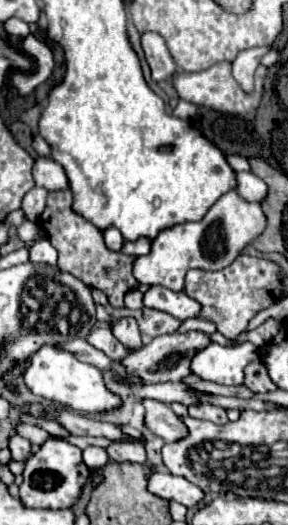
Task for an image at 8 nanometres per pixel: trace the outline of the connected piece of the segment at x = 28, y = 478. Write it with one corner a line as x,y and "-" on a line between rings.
52,436
40,444
40,450
32,454
30,460
26,460
20,500
30,508
70,508
78,500
82,486
88,482
88,474
90,470
82,462
82,450
62,438

